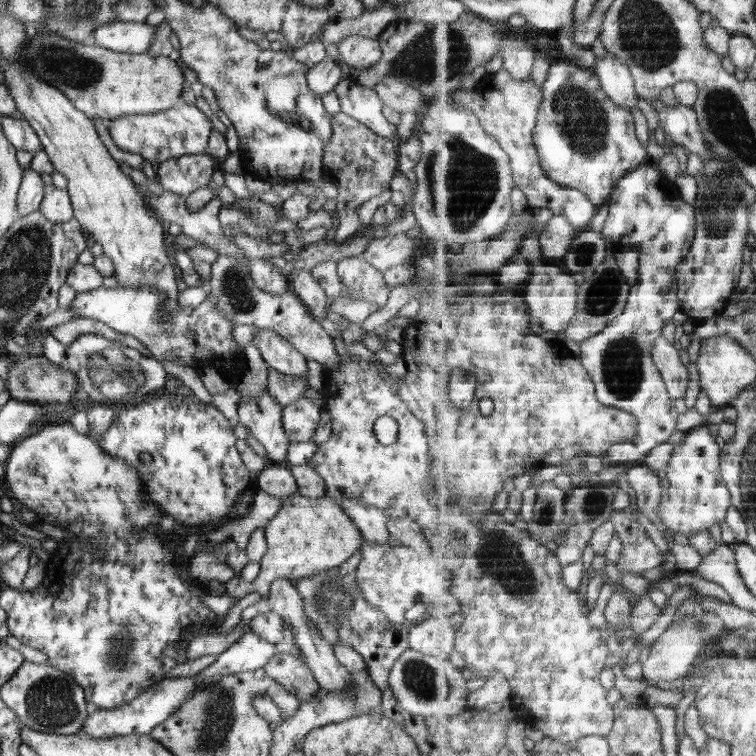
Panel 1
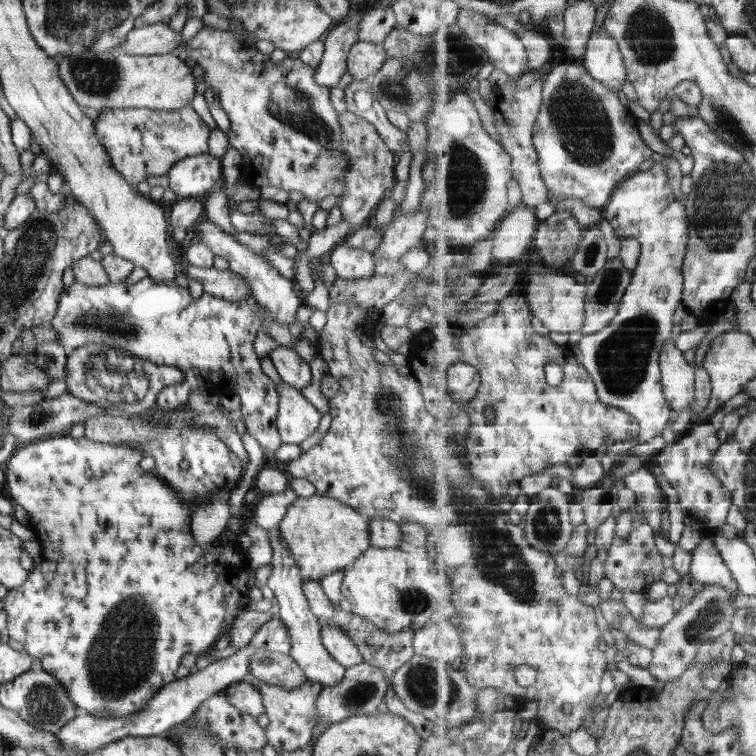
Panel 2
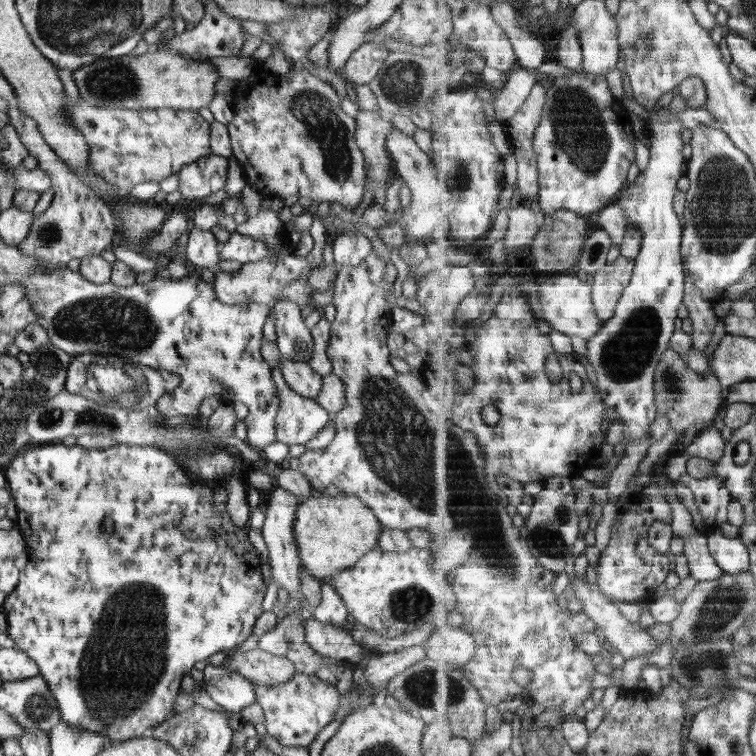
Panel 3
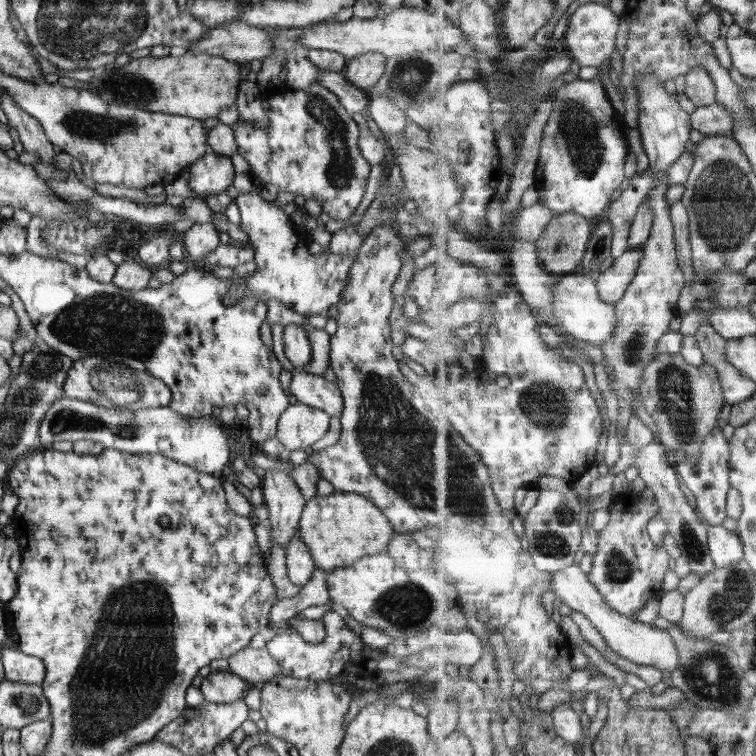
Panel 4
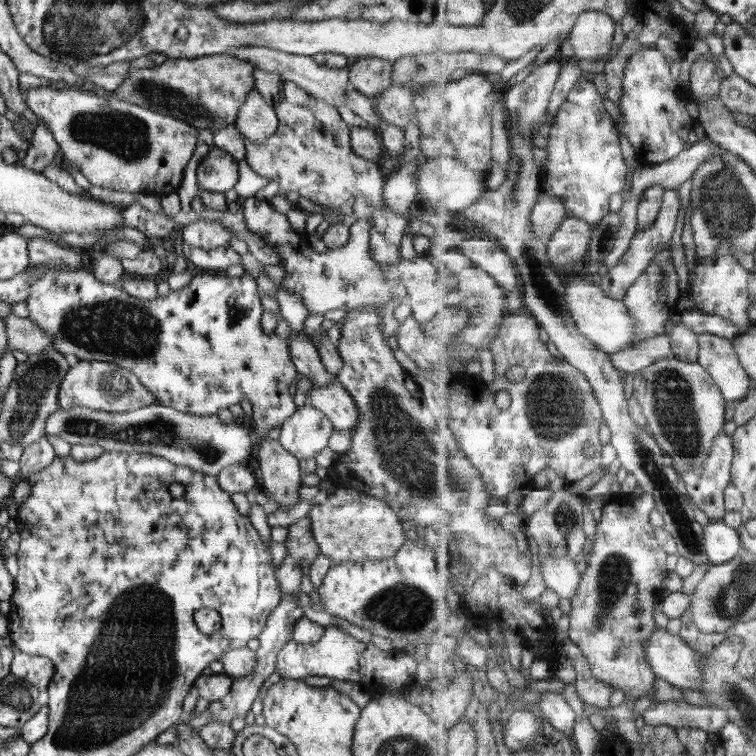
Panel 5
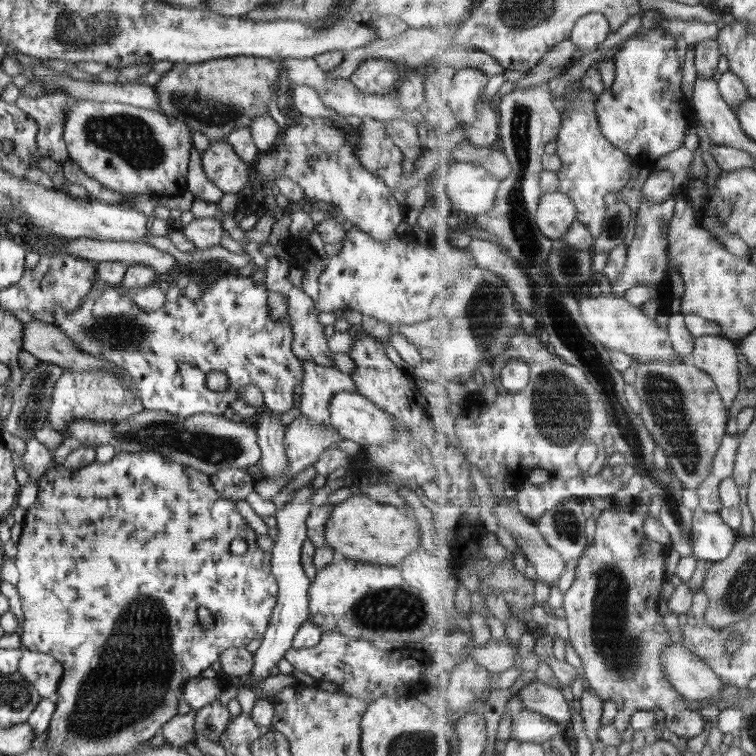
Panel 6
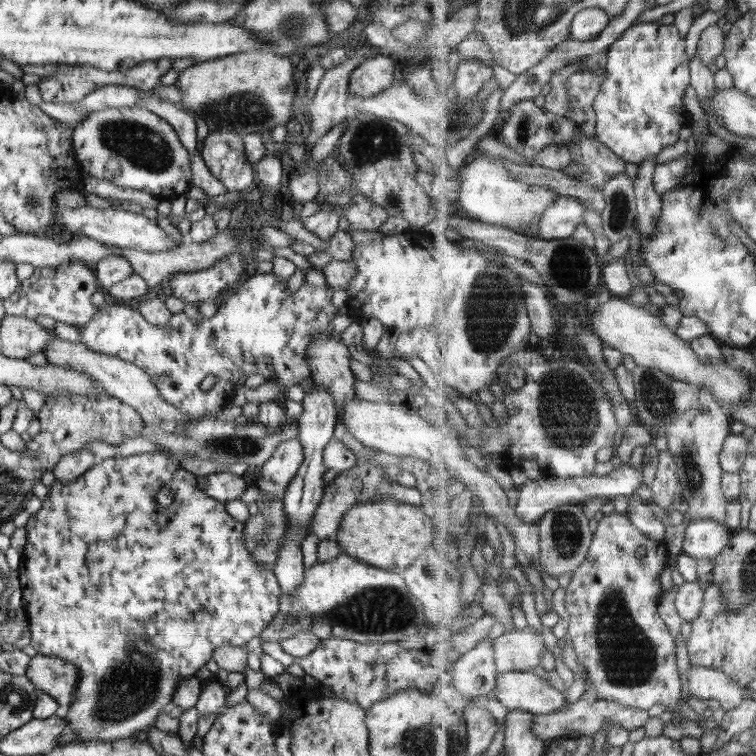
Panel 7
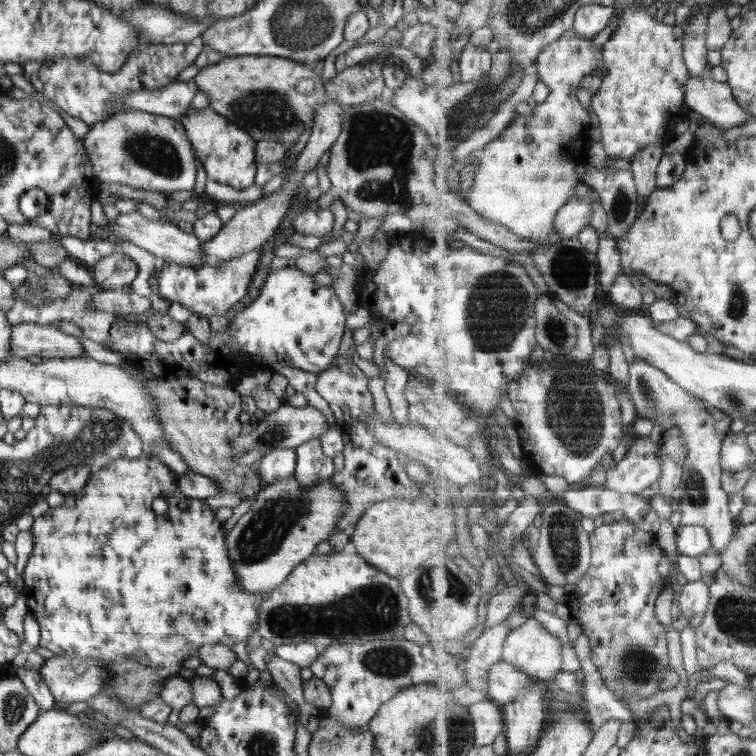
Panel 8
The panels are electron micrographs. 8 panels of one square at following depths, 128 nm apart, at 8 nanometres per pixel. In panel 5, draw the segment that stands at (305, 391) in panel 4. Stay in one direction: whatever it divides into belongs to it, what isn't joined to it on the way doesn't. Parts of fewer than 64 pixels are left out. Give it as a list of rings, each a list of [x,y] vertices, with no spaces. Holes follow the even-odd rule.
[[[332,382],[320,388],[312,386],[306,395],[307,404],[323,412],[336,430],[348,430],[352,433],[358,426],[360,411],[356,407],[356,401],[340,382]]]

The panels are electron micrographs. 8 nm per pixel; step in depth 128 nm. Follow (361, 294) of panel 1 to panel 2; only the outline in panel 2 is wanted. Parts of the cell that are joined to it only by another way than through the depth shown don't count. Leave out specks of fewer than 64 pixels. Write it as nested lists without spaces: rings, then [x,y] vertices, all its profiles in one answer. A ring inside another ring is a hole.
[[[344,241],[336,245],[329,254],[328,262],[335,268],[342,281],[370,278],[374,272],[374,258],[371,250],[352,248]]]

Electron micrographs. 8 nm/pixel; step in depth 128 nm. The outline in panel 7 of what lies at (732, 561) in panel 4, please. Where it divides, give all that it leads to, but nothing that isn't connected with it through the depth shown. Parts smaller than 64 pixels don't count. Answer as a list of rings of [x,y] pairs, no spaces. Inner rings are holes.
[[[718,519],[694,520],[695,522],[687,530],[684,552],[699,559],[718,558],[731,544],[733,533],[730,533]]]

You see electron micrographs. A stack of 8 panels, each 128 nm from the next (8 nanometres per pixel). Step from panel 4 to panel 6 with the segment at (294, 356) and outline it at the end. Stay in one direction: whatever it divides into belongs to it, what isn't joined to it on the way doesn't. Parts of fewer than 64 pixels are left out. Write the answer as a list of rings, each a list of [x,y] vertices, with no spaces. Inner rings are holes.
[[[302,362],[304,378],[302,378],[302,394],[298,399],[298,407],[302,416],[320,426],[328,426],[330,422],[330,398],[344,390],[356,392],[354,379],[330,366],[320,366],[316,362]]]

